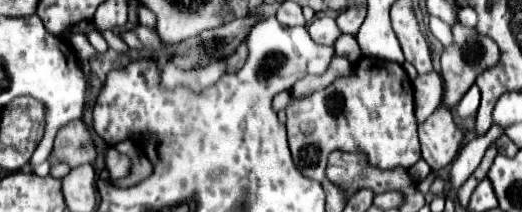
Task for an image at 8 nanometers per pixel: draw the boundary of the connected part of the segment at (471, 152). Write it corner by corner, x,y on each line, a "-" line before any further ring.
493,126
485,136
481,138
475,138
471,140
469,144
465,144
459,152
459,156
455,158
453,166
451,166
451,176
449,176
449,182
453,188
457,188
459,184
463,184
467,180
467,176
479,166
485,150
503,134
503,128
499,126

